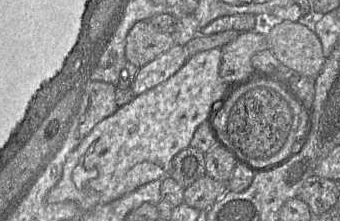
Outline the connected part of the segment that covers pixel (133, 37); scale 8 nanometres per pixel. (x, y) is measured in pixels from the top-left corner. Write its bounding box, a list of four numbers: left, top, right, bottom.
[125,21,174,68]

